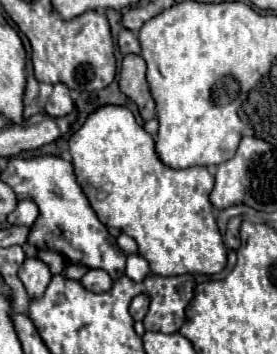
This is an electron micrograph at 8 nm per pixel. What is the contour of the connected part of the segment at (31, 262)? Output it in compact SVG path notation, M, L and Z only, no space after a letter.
M27 257L23 261L23 265L19 267L19 279L23 281L23 285L25 285L31 299L43 295L43 291L49 285L51 277L53 275L49 271L49 265L43 263L39 257Z

